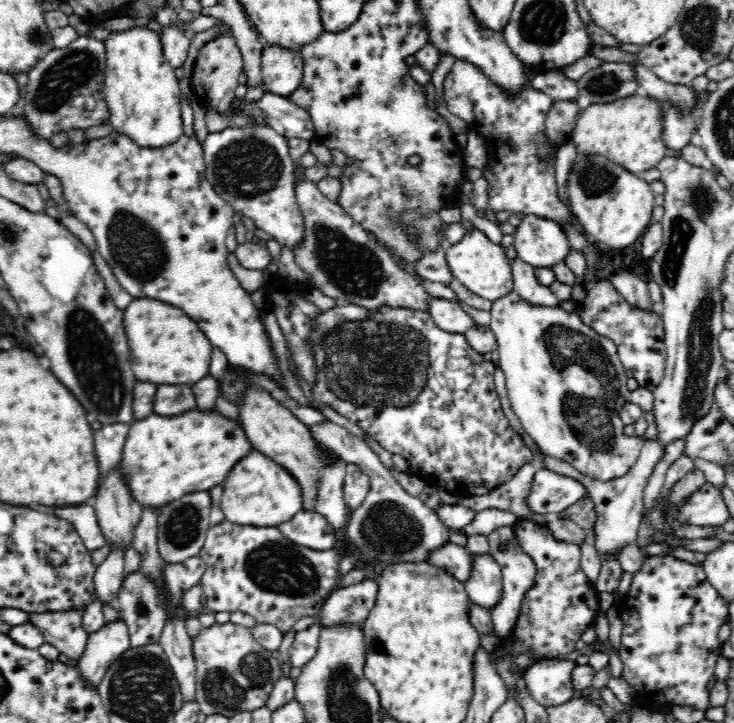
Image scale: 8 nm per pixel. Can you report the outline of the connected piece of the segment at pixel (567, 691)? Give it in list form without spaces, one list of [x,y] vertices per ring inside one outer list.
[[[544,659],[530,664],[524,672],[525,686],[532,698],[545,707],[564,704],[572,698],[572,670],[576,661]]]

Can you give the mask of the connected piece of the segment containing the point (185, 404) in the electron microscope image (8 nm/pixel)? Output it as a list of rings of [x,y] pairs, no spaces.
[[[162,384],[158,386],[154,400],[154,414],[160,416],[178,416],[196,408],[192,388],[186,384]]]

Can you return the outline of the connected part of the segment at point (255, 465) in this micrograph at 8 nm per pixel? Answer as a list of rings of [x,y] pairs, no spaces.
[[[252,449],[234,465],[222,483],[221,508],[225,520],[242,526],[279,527],[303,510],[298,481],[276,461]]]

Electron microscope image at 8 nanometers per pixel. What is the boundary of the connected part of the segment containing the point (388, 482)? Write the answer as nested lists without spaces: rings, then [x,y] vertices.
[[[331,421],[309,426],[311,435],[331,454],[346,464],[358,465],[371,482],[364,503],[352,510],[346,526],[346,538],[363,552],[363,560],[380,560],[386,566],[399,563],[422,563],[436,548],[449,542],[450,530],[438,519],[437,512],[408,494],[378,455],[358,436]]]

